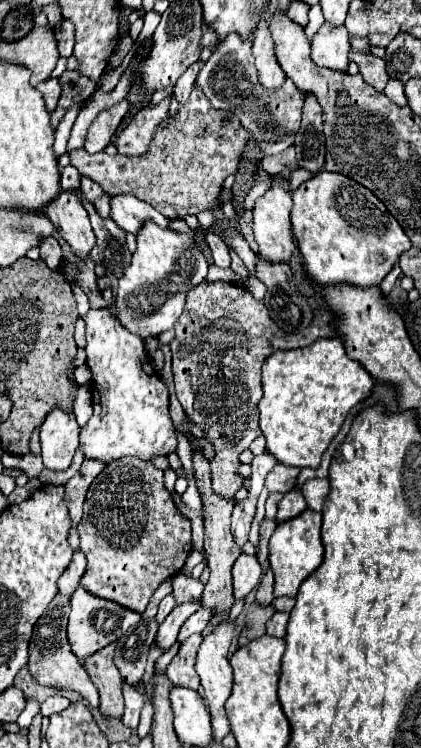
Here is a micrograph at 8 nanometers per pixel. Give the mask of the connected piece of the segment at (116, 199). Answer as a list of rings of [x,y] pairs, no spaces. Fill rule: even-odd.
[[[116,194],[110,198],[110,218],[124,228],[126,232],[138,232],[140,226],[146,220],[152,220],[156,224],[160,224],[166,229],[170,224],[170,218],[166,218],[164,214],[156,212],[150,204],[140,202],[136,196],[132,194]]]

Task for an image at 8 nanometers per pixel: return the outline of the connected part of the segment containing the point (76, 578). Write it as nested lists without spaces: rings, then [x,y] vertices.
[[[76,550],[76,552],[72,554],[72,560],[70,560],[66,572],[64,572],[64,574],[60,576],[60,580],[58,580],[58,590],[60,590],[60,594],[72,596],[72,592],[74,592],[76,586],[80,584],[80,578],[82,578],[84,570],[86,570],[86,558],[84,558],[84,554],[82,554],[80,550]]]

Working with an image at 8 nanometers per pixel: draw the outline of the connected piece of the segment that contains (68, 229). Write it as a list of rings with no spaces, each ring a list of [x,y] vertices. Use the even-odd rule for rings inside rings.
[[[62,190],[60,196],[46,206],[46,216],[62,234],[74,256],[86,260],[96,244],[96,236],[92,232],[88,212],[80,204],[78,196],[74,192]]]

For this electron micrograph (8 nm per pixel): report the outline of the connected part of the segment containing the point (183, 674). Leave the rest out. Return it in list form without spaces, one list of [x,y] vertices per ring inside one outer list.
[[[192,634],[188,640],[180,644],[178,654],[168,664],[166,674],[174,686],[188,686],[192,690],[198,690],[200,678],[196,676],[194,662],[196,662],[196,652],[200,648],[200,642],[202,642],[202,634]]]

